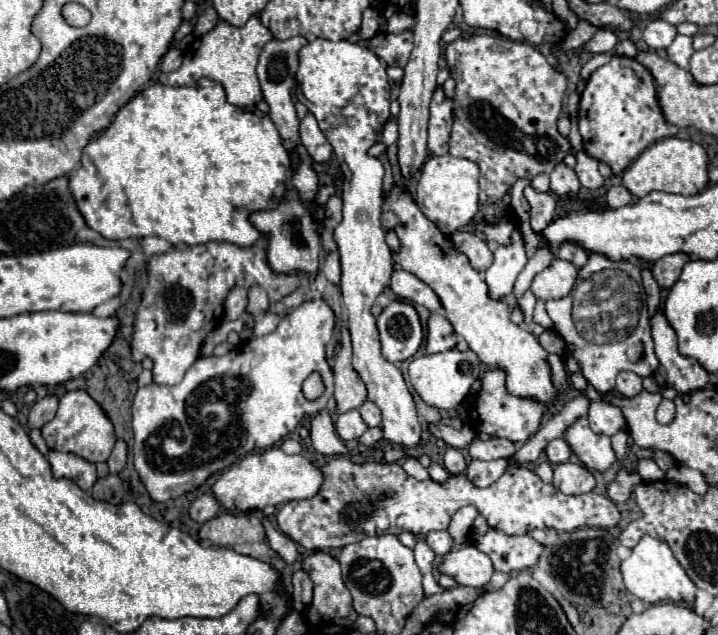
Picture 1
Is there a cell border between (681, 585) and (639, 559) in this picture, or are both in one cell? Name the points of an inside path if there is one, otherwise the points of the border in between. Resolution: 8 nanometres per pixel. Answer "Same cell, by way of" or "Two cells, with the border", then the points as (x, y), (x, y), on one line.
Same cell, by way of (658, 577)

